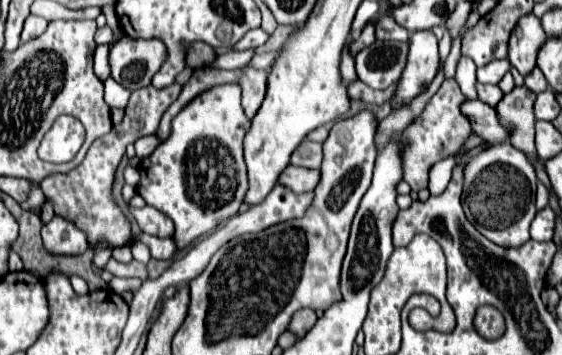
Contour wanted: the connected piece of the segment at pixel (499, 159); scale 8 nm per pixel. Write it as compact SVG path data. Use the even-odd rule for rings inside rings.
M509 142L481 150L465 170L463 204L471 224L491 242L515 248L529 240L529 224L535 218L535 168L529 158Z

